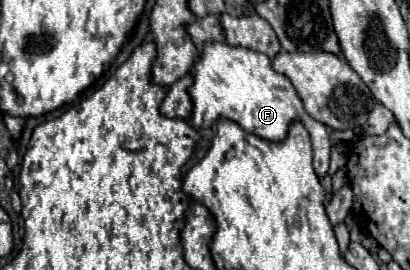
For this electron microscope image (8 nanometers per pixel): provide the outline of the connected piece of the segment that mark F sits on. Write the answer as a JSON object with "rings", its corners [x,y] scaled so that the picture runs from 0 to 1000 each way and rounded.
{"rings":[[[551,156],[498,163],[498,185],[473,237],[473,311],[463,326],[463,356],[473,385],[468,459],[478,474],[512,474],[517,459],[527,459],[527,444],[556,437],[639,519],[688,526],[702,504],[707,452],[737,452],[761,511],[771,644],[785,659],[800,637],[810,541],[800,474],[746,422],[712,304],[663,252],[649,200],[605,178],[571,178]]]}

